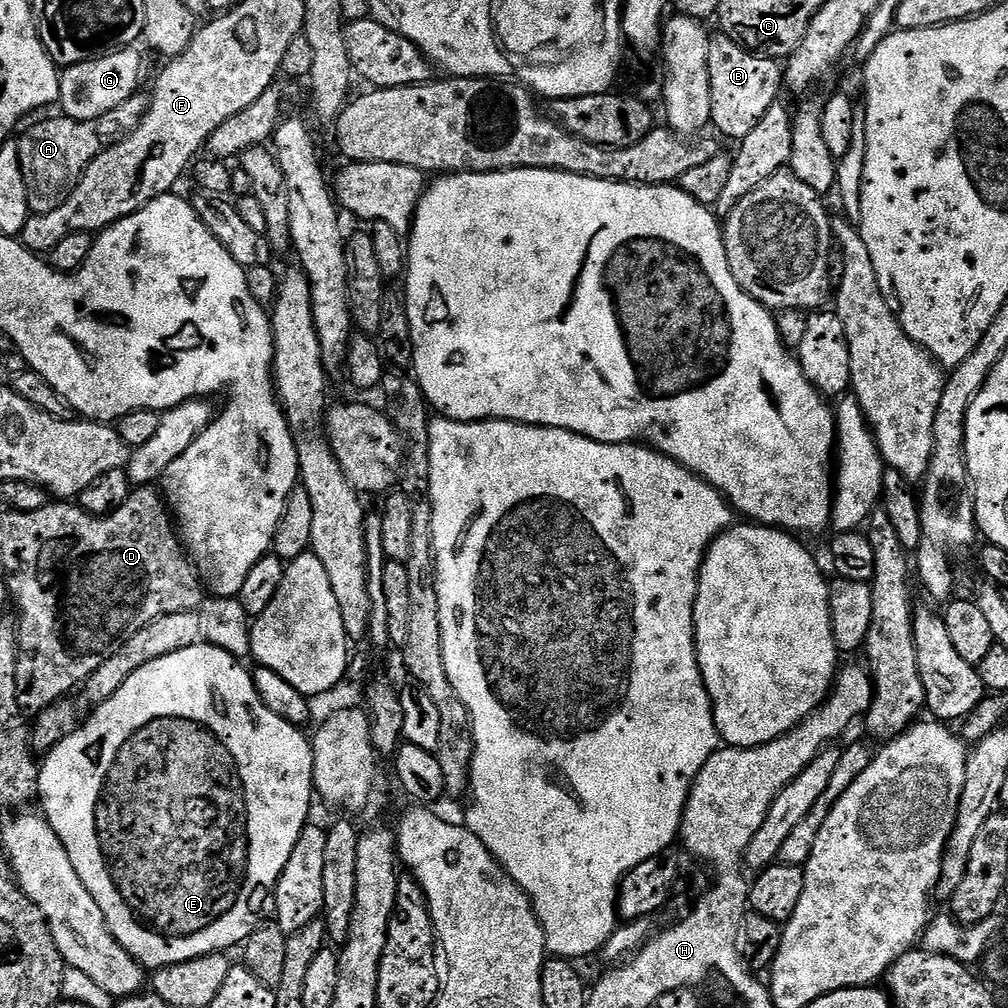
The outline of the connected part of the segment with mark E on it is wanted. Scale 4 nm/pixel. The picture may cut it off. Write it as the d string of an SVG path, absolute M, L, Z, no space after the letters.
M203 642L190 646L186 652L175 652L174 654L166 654L164 660L155 660L150 662L147 668L139 668L134 670L134 674L130 678L126 678L126 682L120 687L114 695L106 702L102 702L95 709L96 712L84 725L77 727L68 733L68 736L62 742L58 742L52 748L51 752L43 757L40 764L40 790L38 793L39 803L44 803L42 815L48 821L58 834L58 838L62 842L62 846L66 846L66 854L70 854L70 862L74 866L74 870L78 870L78 878L82 878L82 882L86 886L86 890L90 890L90 894L94 898L94 902L98 902L98 906L102 910L102 914L108 923L108 929L112 931L112 937L116 939L123 948L135 958L135 960L143 964L145 969L155 970L165 968L171 964L181 964L182 962L190 962L194 958L202 958L209 956L215 952L221 954L227 953L227 948L243 945L248 935L261 924L269 919L270 914L276 911L276 883L282 874L282 870L286 866L286 861L290 859L290 850L294 850L294 842L298 842L298 834L302 834L304 825L309 823L310 816L308 811L312 808L312 800L314 801L314 785L312 782L312 745L309 737L303 736L301 729L295 724L286 722L282 718L278 718L270 712L256 712L256 697L258 694L252 686L251 675L243 672L242 669L236 668L237 661L229 658L224 652L219 652L213 644L205 644Z

